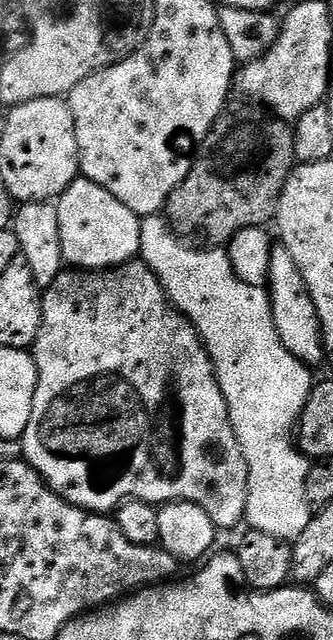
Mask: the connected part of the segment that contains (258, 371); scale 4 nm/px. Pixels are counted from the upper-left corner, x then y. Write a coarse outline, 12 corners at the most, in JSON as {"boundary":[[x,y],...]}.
{"boundary":[[141,222],[140,259],[197,327],[249,467],[244,523],[307,530],[295,429],[315,377],[225,250]]}

